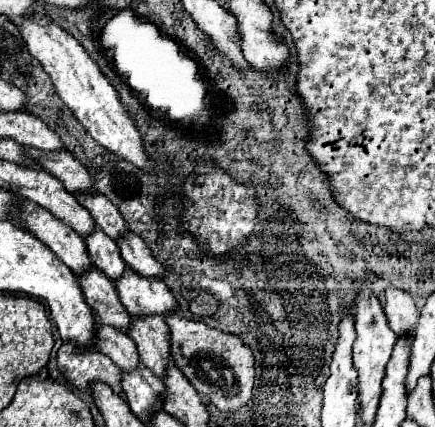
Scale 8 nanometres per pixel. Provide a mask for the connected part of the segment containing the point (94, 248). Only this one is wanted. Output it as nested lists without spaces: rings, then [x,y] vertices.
[[[96,229],[88,239],[86,239],[86,249],[90,253],[92,263],[104,271],[110,279],[118,279],[122,277],[122,273],[128,269],[126,263],[122,261],[120,253],[118,253],[118,245],[116,241],[112,241],[110,237],[106,237],[106,233],[102,233],[102,229]]]

